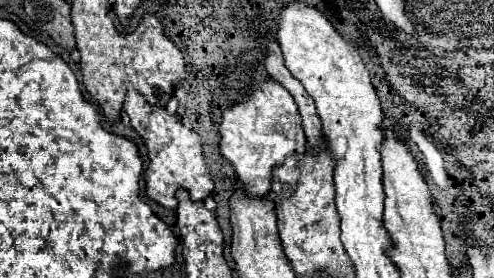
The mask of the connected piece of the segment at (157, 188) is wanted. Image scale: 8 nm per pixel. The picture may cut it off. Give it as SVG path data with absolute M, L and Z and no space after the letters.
M128 90L124 112L128 114L132 128L138 132L148 150L148 168L144 172L146 196L164 208L176 210L176 190L184 188L190 192L194 202L204 202L214 192L214 182L206 170L200 136L194 130L184 128L180 118L170 116L166 108L156 110L156 106L150 106L134 90Z

